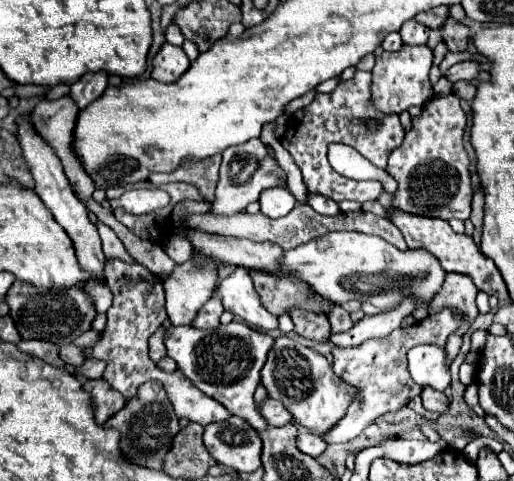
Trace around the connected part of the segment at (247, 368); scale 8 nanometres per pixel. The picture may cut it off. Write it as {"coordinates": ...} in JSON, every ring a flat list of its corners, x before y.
{"coordinates":[[228,323,216,327,216,331,200,331,196,327,170,327,164,335,164,345,168,349,168,357,176,361,178,371,182,371,194,387,198,387,204,395,222,403,232,415,246,419,258,433,266,429,266,421,256,411,254,391,260,383,260,371,266,363,268,351,272,349,272,337,260,333,244,323]]}

